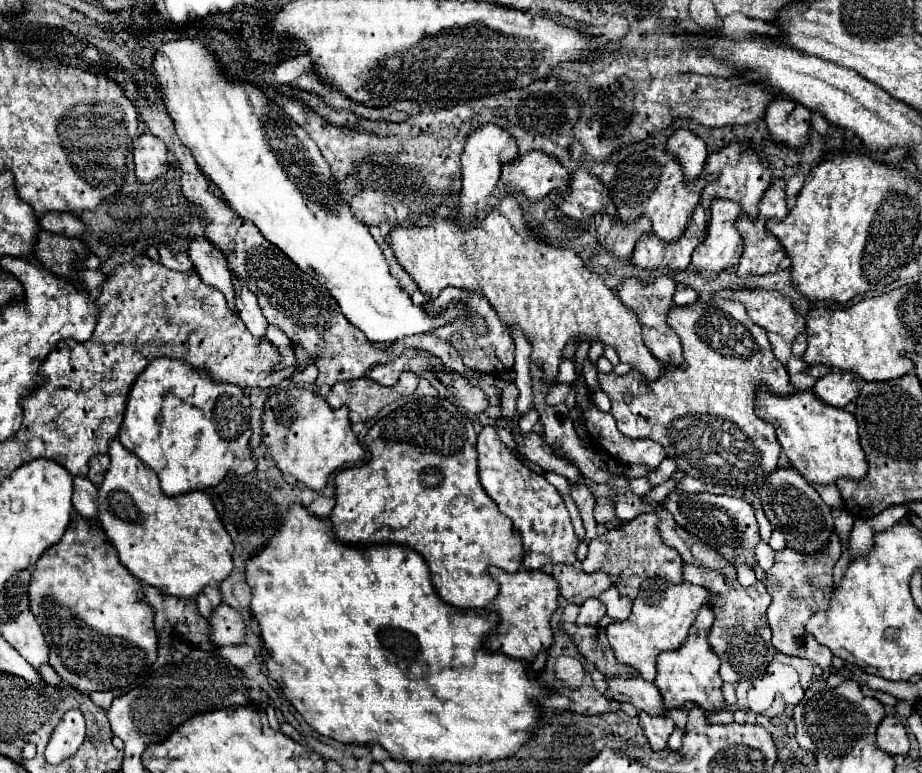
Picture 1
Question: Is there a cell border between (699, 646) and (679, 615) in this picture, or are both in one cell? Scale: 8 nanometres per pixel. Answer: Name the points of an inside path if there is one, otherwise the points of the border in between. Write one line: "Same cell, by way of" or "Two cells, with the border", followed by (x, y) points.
Two cells, with the border (654, 682), (657, 675), (657, 658), (659, 654), (680, 648), (689, 637), (691, 626), (695, 623), (699, 612), (705, 606), (709, 606)

